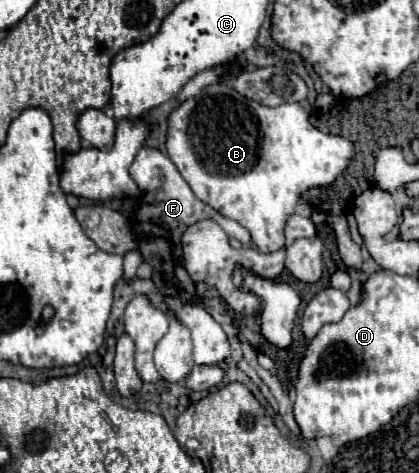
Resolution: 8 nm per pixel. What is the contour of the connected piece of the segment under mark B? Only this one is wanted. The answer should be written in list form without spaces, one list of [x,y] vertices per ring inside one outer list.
[[[229,84],[205,86],[197,96],[185,100],[169,116],[167,154],[191,186],[193,194],[231,220],[237,220],[251,234],[261,252],[277,252],[285,246],[285,224],[293,214],[297,198],[309,188],[331,184],[353,160],[355,148],[345,138],[323,134],[309,122],[309,112],[301,102],[285,102],[269,108],[247,100]]]

